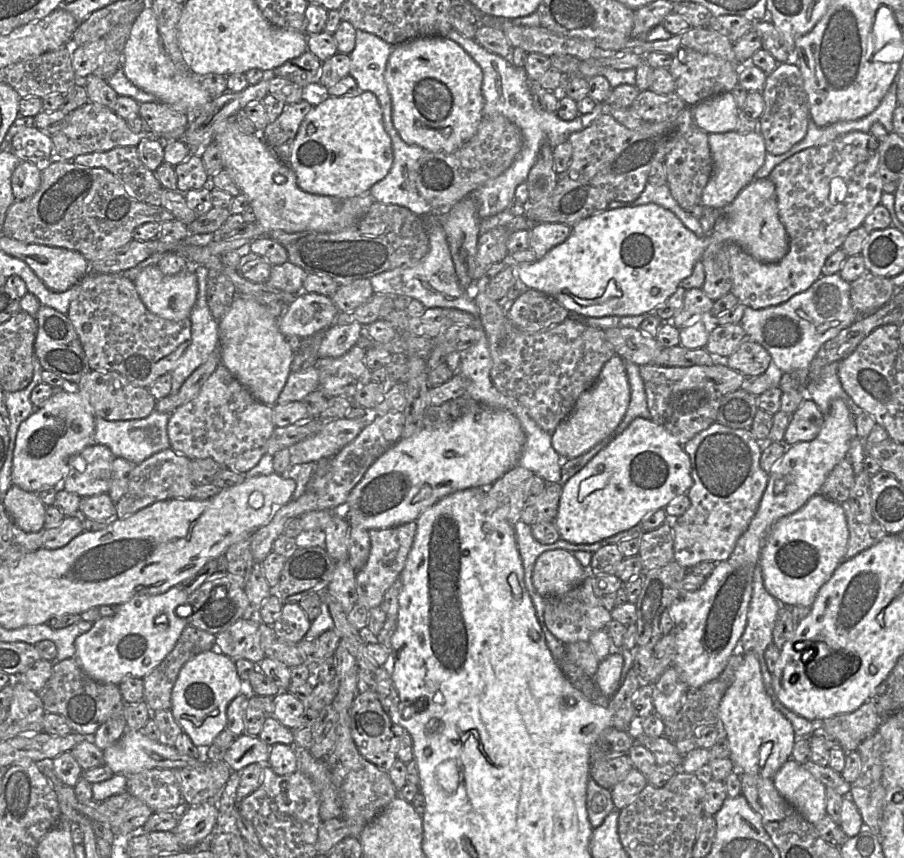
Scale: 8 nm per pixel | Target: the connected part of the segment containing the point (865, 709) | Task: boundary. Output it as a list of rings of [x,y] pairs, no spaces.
[[[866,702],[854,712],[822,720],[821,726],[839,741],[847,753],[857,751],[865,740],[876,733],[882,719],[873,704]]]

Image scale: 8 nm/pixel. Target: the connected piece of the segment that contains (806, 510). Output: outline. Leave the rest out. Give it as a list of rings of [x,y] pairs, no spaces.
[[[818,493],[798,511],[781,518],[770,530],[760,552],[766,590],[781,606],[813,604],[820,588],[846,559],[849,529],[840,503]]]

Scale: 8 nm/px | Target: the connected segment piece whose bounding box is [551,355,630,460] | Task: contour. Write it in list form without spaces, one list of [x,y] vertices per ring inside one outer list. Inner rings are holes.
[[[614,355],[602,367],[594,384],[577,399],[570,414],[551,433],[551,444],[563,459],[576,458],[607,438],[622,421],[630,402],[625,361]]]

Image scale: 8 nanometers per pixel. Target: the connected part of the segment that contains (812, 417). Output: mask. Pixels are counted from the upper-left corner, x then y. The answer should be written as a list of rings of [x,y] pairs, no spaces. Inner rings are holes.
[[[806,398],[791,415],[782,443],[791,446],[798,442],[815,439],[823,426],[824,420],[825,414],[810,398]]]

